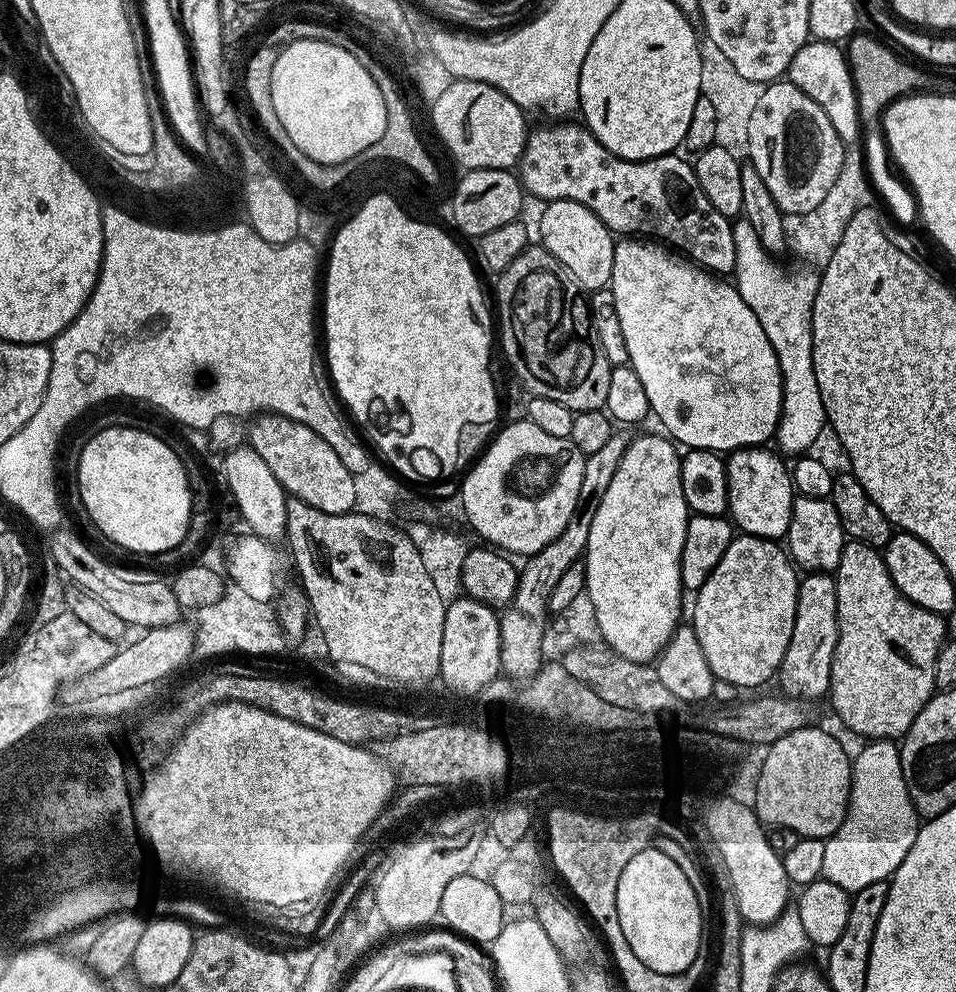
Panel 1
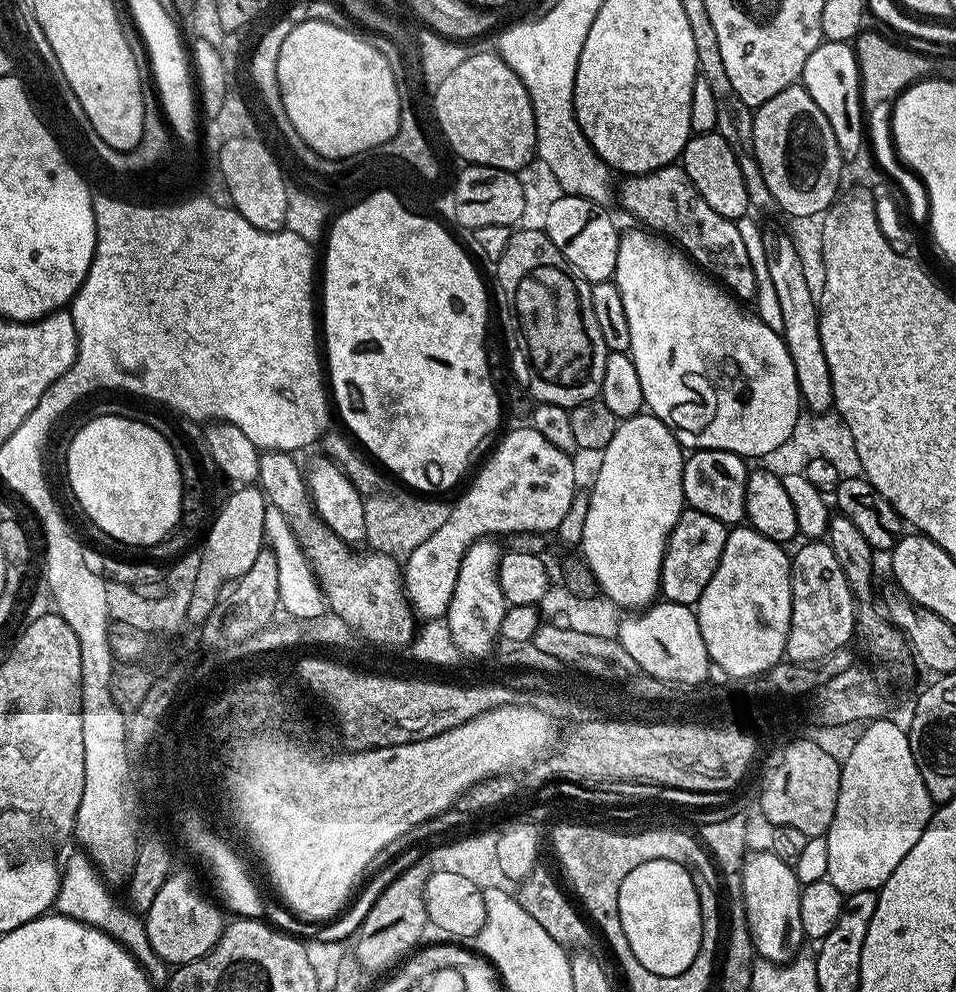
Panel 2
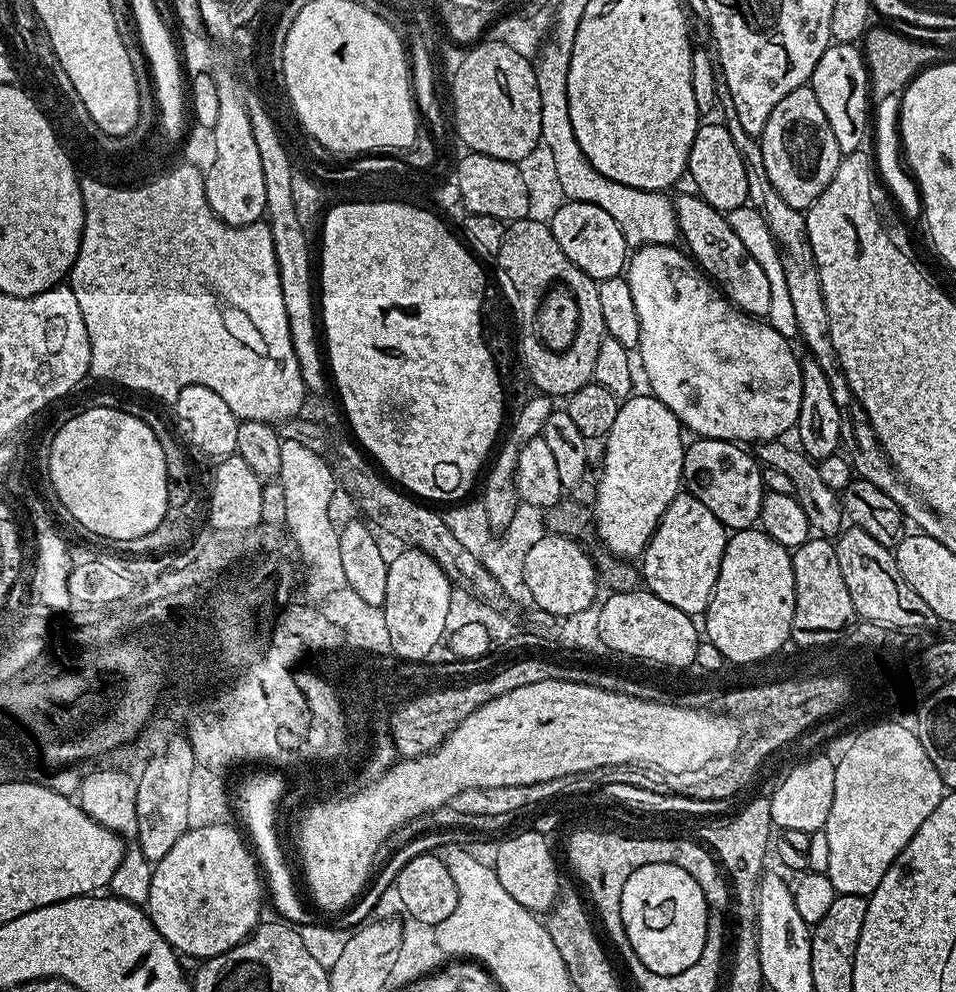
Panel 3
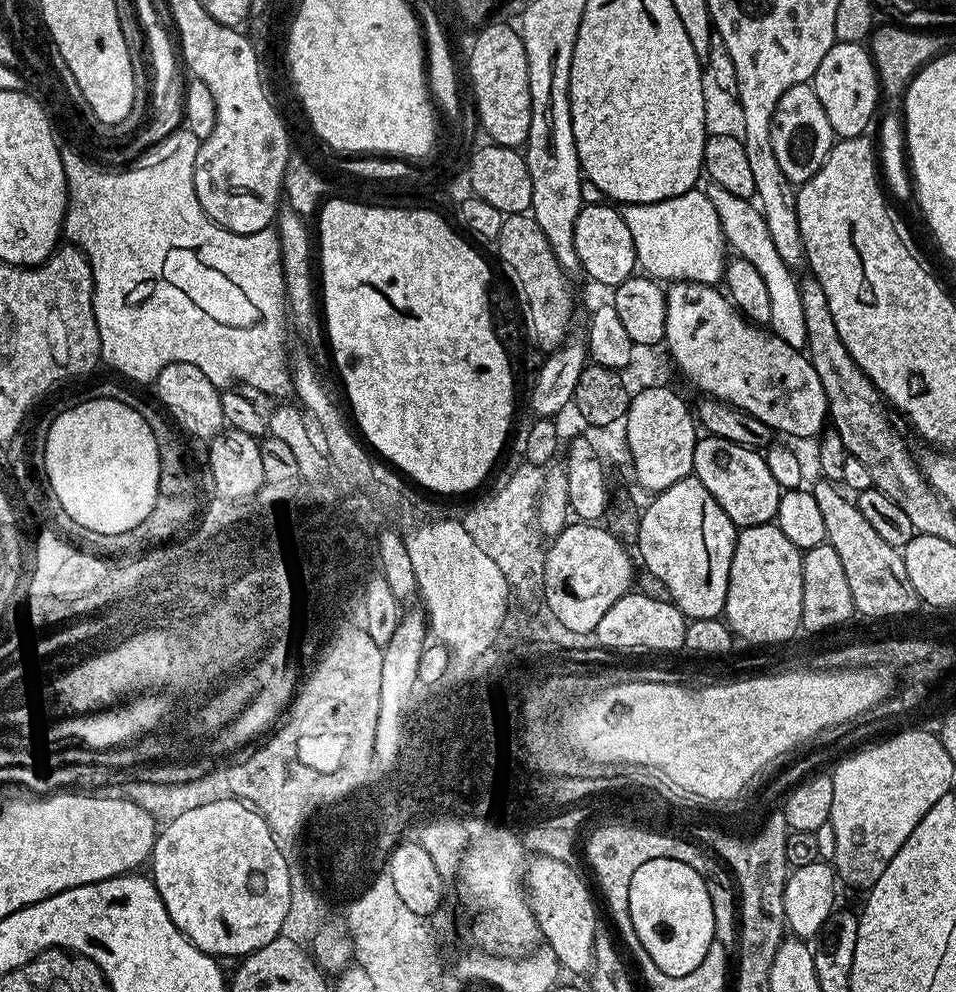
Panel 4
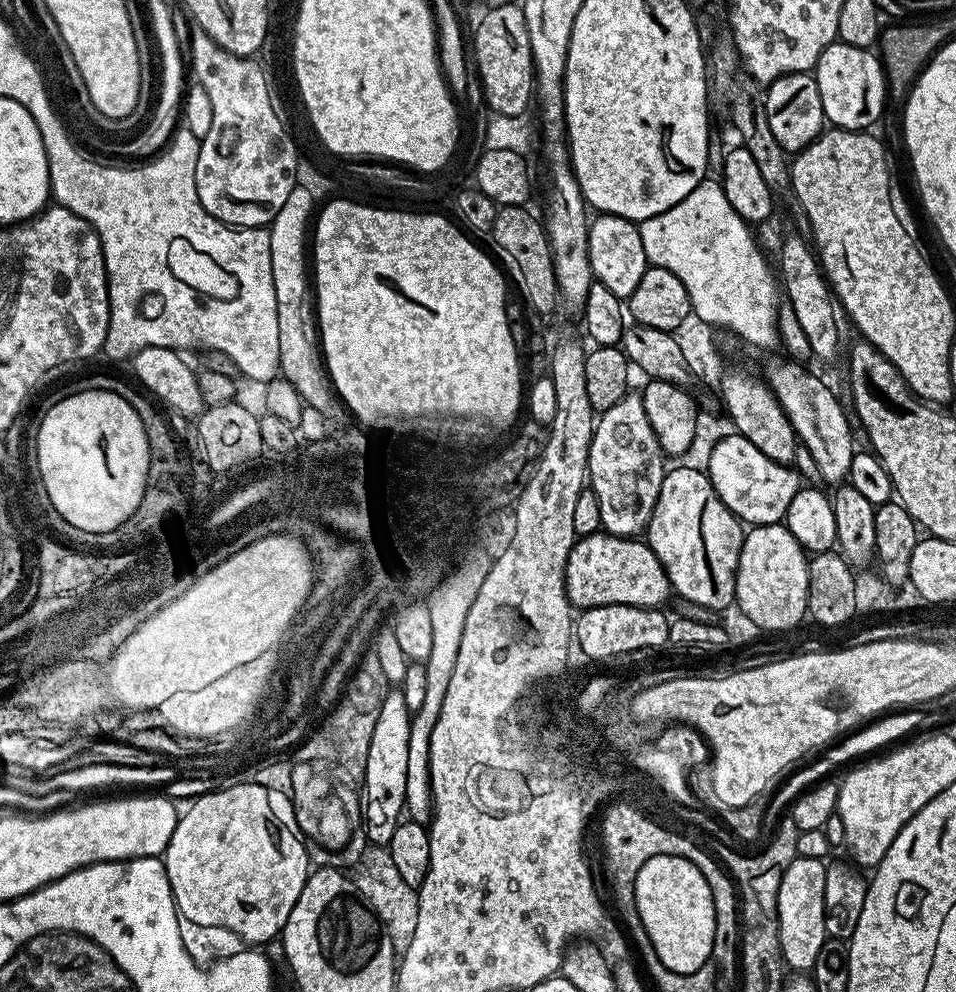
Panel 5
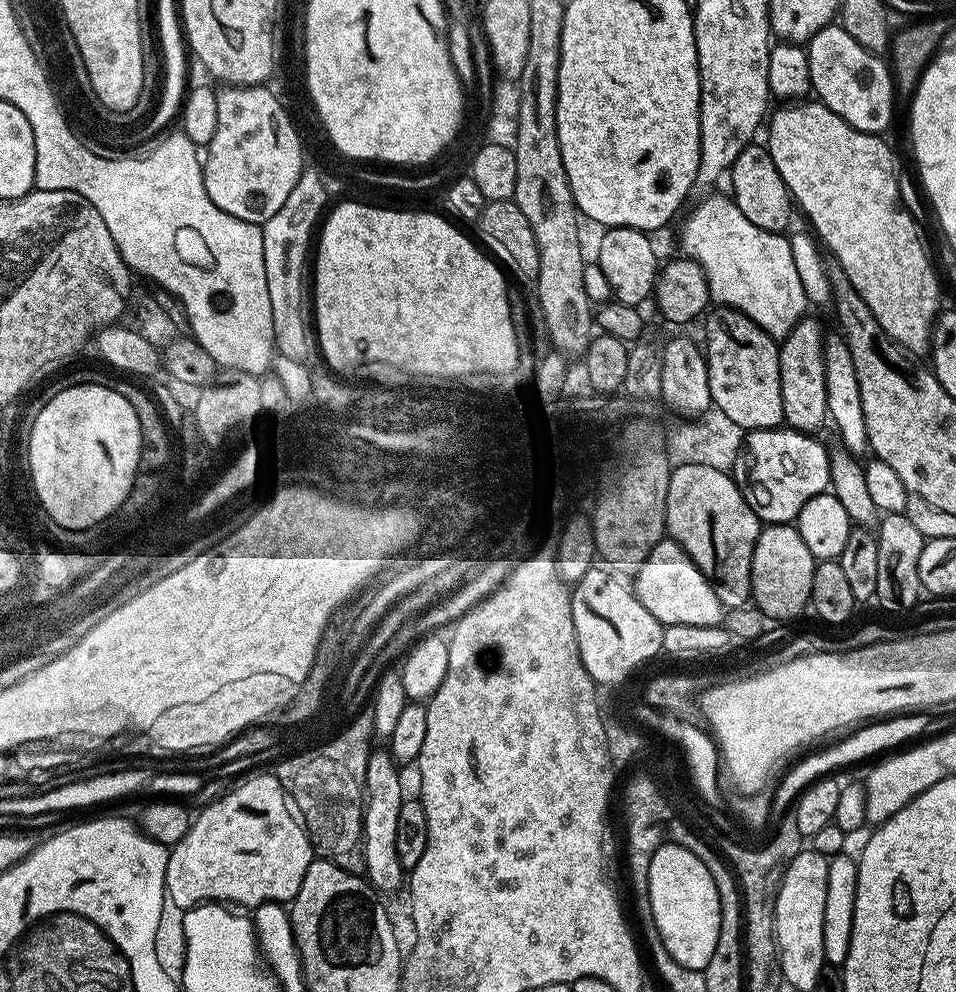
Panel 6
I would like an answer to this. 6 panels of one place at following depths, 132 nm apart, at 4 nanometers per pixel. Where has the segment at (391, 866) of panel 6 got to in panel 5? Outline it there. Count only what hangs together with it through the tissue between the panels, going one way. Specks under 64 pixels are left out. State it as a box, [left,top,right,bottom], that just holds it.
[362,691,412,845]

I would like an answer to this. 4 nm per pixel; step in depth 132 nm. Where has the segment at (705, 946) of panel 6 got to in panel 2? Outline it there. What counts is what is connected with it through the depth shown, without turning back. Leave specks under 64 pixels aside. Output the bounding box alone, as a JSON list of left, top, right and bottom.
[618,860,706,976]

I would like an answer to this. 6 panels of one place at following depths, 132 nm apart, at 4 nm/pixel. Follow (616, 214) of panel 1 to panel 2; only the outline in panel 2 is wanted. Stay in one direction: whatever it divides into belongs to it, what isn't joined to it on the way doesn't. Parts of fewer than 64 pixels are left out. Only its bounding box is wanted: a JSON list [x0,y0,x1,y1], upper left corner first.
[618,166,755,301]

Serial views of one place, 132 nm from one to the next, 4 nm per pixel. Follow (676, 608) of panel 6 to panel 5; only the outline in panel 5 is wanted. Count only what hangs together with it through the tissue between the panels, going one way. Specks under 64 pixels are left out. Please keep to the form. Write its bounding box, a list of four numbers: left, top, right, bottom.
[564,530,673,610]

